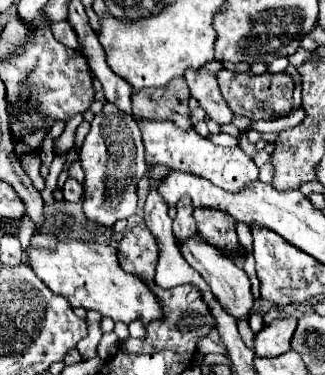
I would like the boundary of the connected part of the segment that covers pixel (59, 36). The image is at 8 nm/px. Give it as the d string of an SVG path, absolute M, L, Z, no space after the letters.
M58 21L52 25L52 33L56 37L56 41L60 41L62 45L66 45L68 49L78 49L78 39L74 37L74 29L70 29L68 21Z

